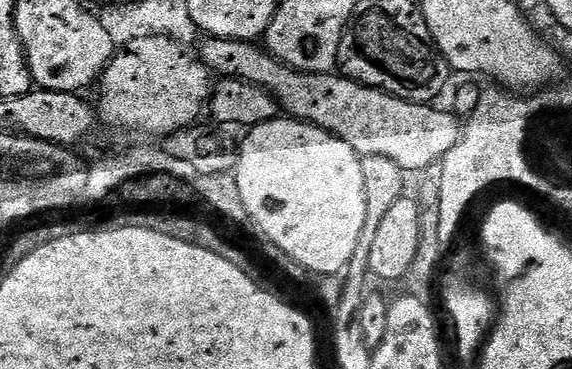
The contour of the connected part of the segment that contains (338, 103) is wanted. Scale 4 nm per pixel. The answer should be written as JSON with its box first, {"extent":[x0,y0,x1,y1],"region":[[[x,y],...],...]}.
{"extent":[201,38,461,174],"region":[[[214,38],[204,41],[201,59],[212,73],[266,88],[288,117],[330,132],[360,157],[389,158],[389,162],[397,162],[404,173],[411,174],[430,164],[438,165],[459,140],[461,124],[450,111],[438,112],[431,104],[414,104],[376,88],[366,88],[342,74],[296,72],[251,42]]]}

